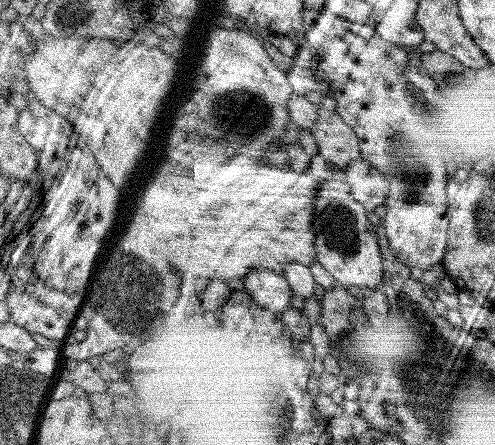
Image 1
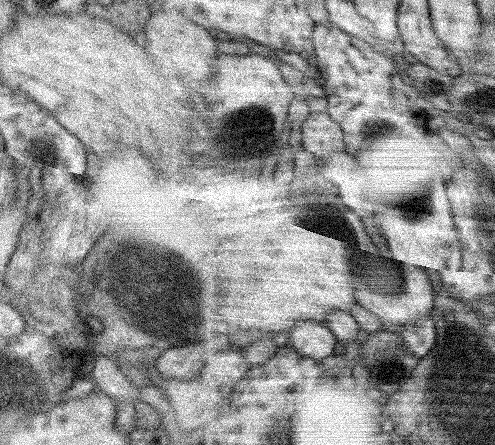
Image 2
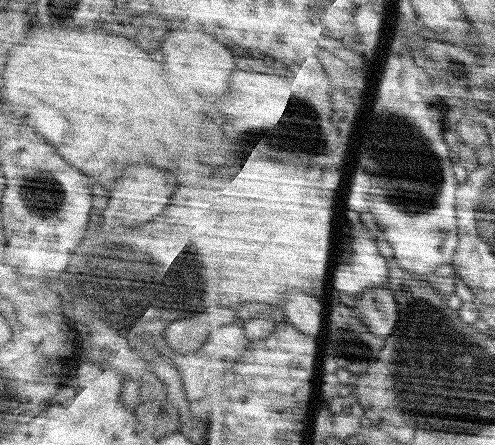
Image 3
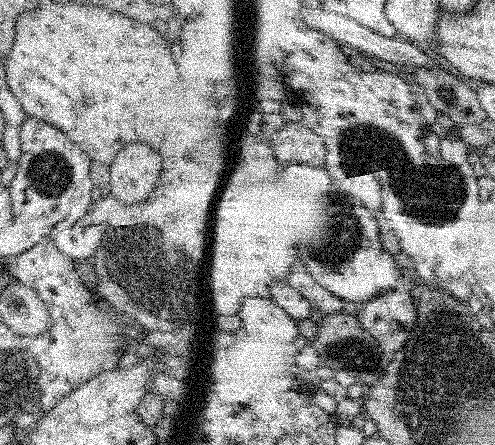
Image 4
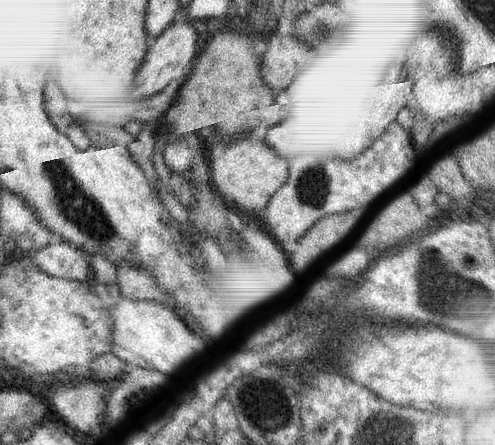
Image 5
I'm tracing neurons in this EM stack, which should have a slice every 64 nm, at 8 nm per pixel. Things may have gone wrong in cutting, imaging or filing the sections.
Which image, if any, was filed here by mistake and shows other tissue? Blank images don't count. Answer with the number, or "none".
5

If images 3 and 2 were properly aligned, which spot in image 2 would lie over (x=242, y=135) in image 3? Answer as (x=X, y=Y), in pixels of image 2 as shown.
(x=220, y=119)

